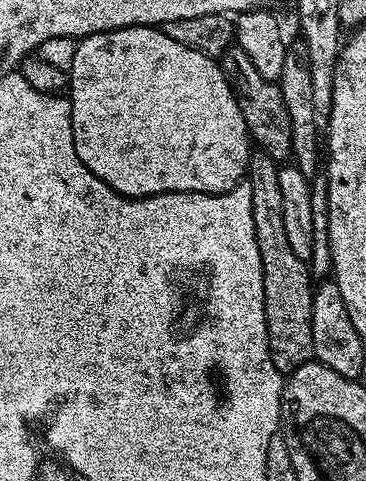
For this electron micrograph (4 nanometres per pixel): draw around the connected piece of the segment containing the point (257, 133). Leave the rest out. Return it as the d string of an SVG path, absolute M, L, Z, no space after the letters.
M231 45L219 59L228 83L232 85L234 96L238 100L238 108L242 108L242 116L246 120L246 128L250 138L259 149L265 150L271 158L288 160L293 157L292 133L290 132L290 112L286 112L286 100L282 100L282 92L276 82L266 80L258 68L250 64L250 56L242 52L238 45Z

